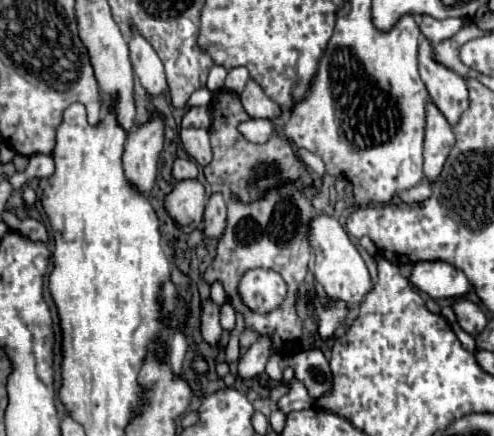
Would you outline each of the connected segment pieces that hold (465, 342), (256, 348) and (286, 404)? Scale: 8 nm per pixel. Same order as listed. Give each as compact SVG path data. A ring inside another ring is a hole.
M452 324L452 330L454 330L454 334L458 336L458 340L460 340L460 344L468 350L468 352L474 352L476 350L476 344L474 344L474 336L470 336L468 332L464 332L462 328L460 328L460 324Z
M258 338L256 344L250 346L250 350L240 358L238 362L238 376L242 380L256 380L264 374L264 366L270 358L272 342L268 338Z
M294 378L294 380L288 380L286 384L290 386L290 392L278 400L278 410L282 410L284 414L290 414L294 410L306 410L314 406L314 398L308 396L302 382Z

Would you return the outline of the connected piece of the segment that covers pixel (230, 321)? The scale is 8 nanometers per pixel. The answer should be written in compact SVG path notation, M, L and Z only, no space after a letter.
M228 302L220 306L220 318L222 318L222 328L230 332L234 328L234 308Z

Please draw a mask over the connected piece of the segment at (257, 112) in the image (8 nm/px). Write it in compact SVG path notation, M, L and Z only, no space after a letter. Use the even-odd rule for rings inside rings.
M248 80L248 84L246 84L244 92L240 94L240 98L242 98L244 110L246 110L252 118L276 120L276 118L280 118L280 114L282 114L282 110L278 108L278 104L274 104L274 100L270 100L254 80Z

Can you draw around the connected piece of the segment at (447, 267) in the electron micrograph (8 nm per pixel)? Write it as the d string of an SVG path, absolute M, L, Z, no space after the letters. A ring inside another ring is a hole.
M442 260L416 262L412 274L408 276L408 282L434 300L460 298L470 290L470 282L462 274L462 270Z

